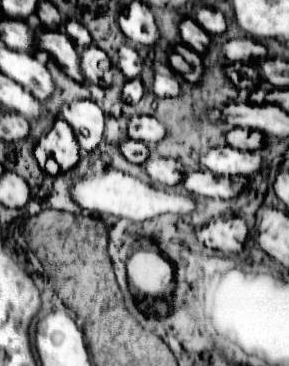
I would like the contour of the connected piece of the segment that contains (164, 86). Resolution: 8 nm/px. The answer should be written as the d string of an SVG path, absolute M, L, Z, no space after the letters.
M155 62L153 72L153 86L151 91L157 97L177 97L177 95L182 93L177 75L168 65Z

